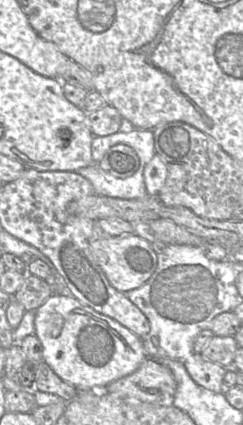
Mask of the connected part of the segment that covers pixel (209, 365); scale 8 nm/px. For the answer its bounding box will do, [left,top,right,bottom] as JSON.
[184,353,227,393]

